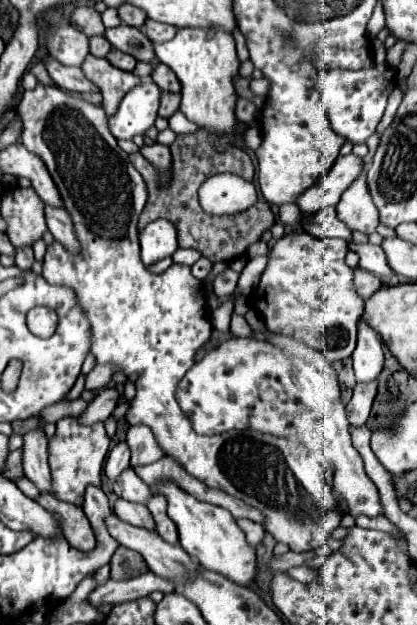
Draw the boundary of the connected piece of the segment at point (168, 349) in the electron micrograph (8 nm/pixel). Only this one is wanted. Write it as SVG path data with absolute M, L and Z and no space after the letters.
M38 84L34 90L30 92L24 92L22 96L22 102L18 106L18 112L20 112L20 118L22 118L22 124L24 124L24 132L22 132L22 144L26 150L34 152L48 168L50 176L54 178L60 194L62 194L62 200L64 200L64 208L70 212L72 220L74 220L74 228L76 228L76 236L82 244L82 254L80 256L72 256L68 252L64 252L64 246L62 244L56 244L48 248L46 252L46 258L44 258L44 280L52 286L66 286L70 290L74 290L76 294L76 300L80 304L80 308L84 308L84 314L90 322L90 330L92 330L92 342L90 342L90 352L96 356L96 360L100 364L104 362L110 362L110 364L116 364L124 374L134 374L138 372L138 380L136 380L136 398L134 402L131 402L130 408L126 413L126 420L128 424L144 424L148 428L152 428L152 432L156 434L156 442L160 444L160 448L164 450L164 454L168 454L170 458L174 458L176 462L180 462L182 468L188 470L190 476L194 476L196 480L208 484L210 488L220 488L224 492L228 492L230 496L234 498L240 498L244 500L248 506L254 506L262 512L264 520L260 522L262 528L274 536L276 542L282 542L286 544L292 552L308 552L308 550L316 550L320 548L322 544L326 544L326 540L332 536L332 532L340 526L340 520L344 518L344 510L340 508L338 504L338 498L334 496L332 488L326 484L322 472L318 470L304 470L302 464L296 460L296 456L292 454L292 446L290 446L290 440L286 438L276 438L276 436L268 436L268 434L260 434L260 432L226 432L226 434L220 434L220 436L200 436L192 430L192 424L190 420L180 412L180 406L176 402L176 396L174 396L174 390L176 390L176 384L182 380L184 372L188 372L188 368L194 364L194 354L198 352L198 348L210 338L210 332L212 332L212 324L206 320L206 290L204 290L204 284L192 276L190 272L190 266L180 266L180 264L172 264L166 272L162 274L152 274L146 270L146 266L142 264L140 260L140 244L138 244L138 230L136 230L136 224L138 224L138 216L146 204L146 188L144 188L144 180L142 176L136 172L136 168L132 168L132 162L128 160L128 154L116 144L116 138L112 136L110 128L108 128L108 118L104 114L104 108L102 106L92 106L80 98L72 98L64 92L60 92L58 88L50 88L50 86L44 86L44 84Z

